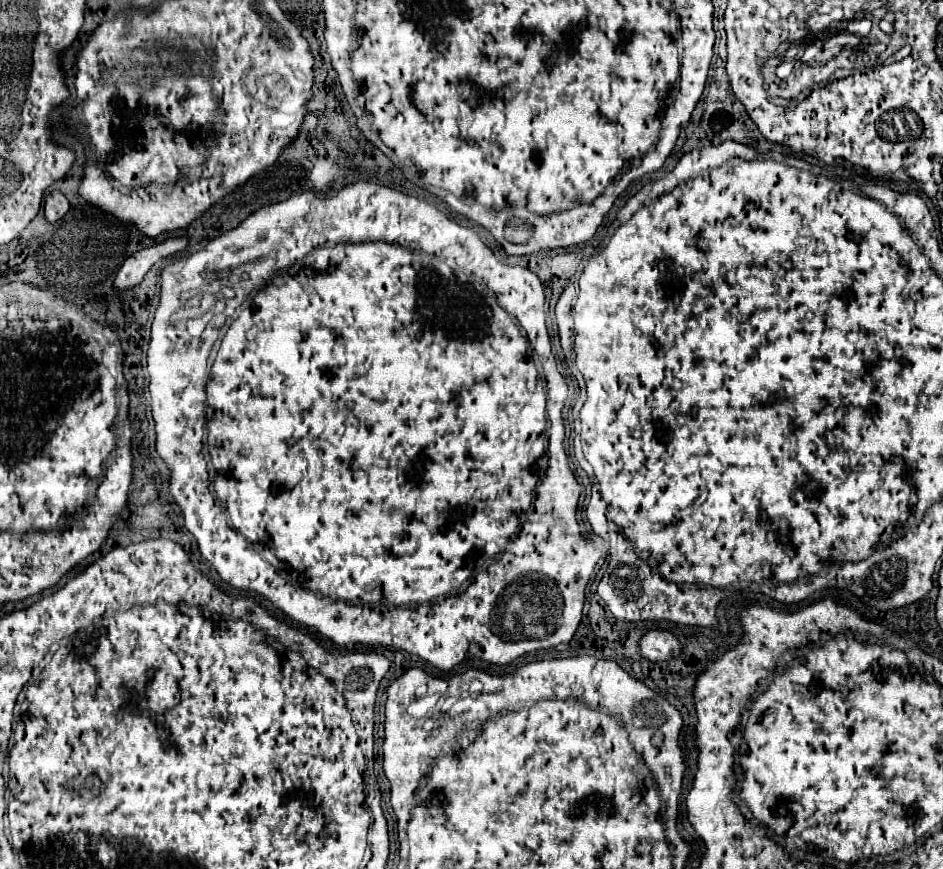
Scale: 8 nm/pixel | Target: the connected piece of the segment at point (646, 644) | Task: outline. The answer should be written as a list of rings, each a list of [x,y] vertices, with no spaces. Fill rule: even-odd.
[[[649,630],[639,640],[639,650],[641,656],[647,658],[649,662],[665,662],[681,654],[681,644],[667,630]]]

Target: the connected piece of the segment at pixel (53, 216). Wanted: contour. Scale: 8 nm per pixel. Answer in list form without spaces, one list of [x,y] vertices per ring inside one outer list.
[[[53,192],[45,198],[45,218],[47,222],[55,224],[69,212],[69,202],[61,192]]]

